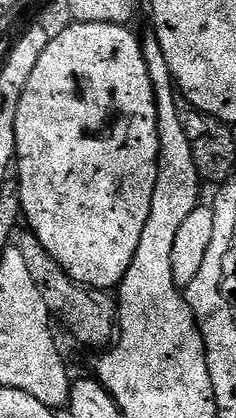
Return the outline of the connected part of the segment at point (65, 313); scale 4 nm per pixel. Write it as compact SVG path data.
M30 231L20 232L17 237L17 247L21 251L21 255L25 255L25 264L29 266L29 275L33 275L33 283L37 283L37 291L41 291L41 299L45 299L45 307L49 307L49 311L57 318L58 324L60 321L83 345L110 346L117 337L119 311L116 298L108 290L94 289L85 283L74 281L69 274L63 272L57 259L53 259L53 255L49 255L49 251L45 251L45 247L41 247L41 243L35 238L34 233Z

